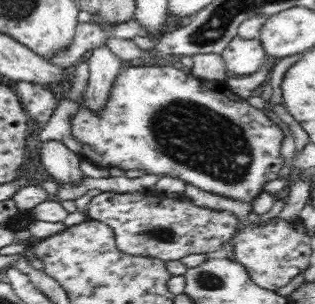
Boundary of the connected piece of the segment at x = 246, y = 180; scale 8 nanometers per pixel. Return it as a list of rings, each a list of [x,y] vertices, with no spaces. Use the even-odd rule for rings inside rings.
[[[131,65],[125,70],[120,71],[116,77],[112,90],[110,90],[110,98],[106,102],[106,106],[100,112],[93,112],[89,108],[80,106],[76,116],[72,118],[72,135],[80,141],[80,157],[103,167],[111,168],[116,166],[124,171],[126,170],[144,170],[148,174],[160,174],[160,176],[173,176],[180,178],[185,183],[211,192],[218,196],[227,196],[232,200],[241,200],[242,202],[251,203],[260,193],[264,192],[264,184],[278,178],[284,157],[282,157],[282,140],[284,140],[284,132],[278,124],[274,123],[267,115],[264,109],[258,109],[250,105],[246,99],[235,95],[225,82],[207,81],[199,79],[192,74],[185,74],[182,69],[177,69],[172,65],[156,66],[156,65]]]

